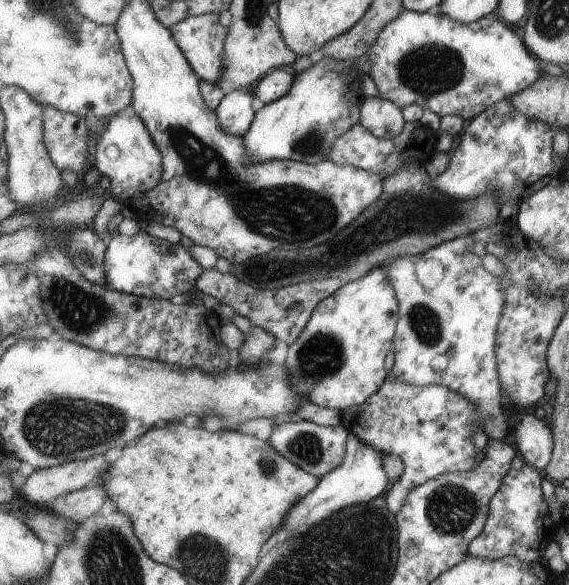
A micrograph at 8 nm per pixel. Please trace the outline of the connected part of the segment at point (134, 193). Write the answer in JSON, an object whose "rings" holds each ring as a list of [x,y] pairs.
{"rings":[[[134,114],[130,117],[112,115],[108,118],[108,129],[97,140],[96,153],[92,164],[101,175],[107,176],[111,182],[110,194],[125,205],[142,199],[146,191],[152,191],[162,181],[162,153],[158,151],[150,131],[144,126],[142,119]]]}

